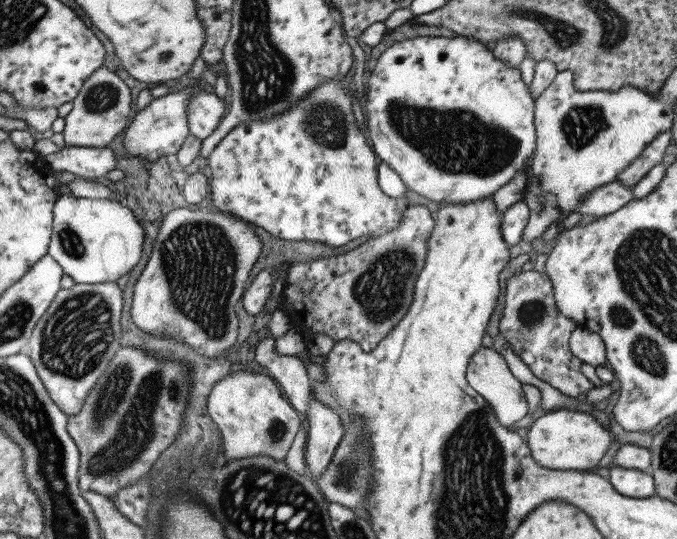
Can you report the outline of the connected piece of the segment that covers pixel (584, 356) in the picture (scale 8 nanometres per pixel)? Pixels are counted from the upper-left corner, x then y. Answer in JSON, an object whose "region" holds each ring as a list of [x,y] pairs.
{"region":[[[576,327],[568,338],[568,347],[571,354],[582,363],[590,364],[593,367],[606,366],[603,341],[594,332]]]}

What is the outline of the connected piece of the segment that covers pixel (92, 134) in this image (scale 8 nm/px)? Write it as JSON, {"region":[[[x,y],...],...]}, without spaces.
{"region":[[[99,67],[85,79],[77,96],[71,101],[71,110],[63,117],[61,134],[65,146],[105,147],[121,134],[131,110],[129,88],[106,67]]]}

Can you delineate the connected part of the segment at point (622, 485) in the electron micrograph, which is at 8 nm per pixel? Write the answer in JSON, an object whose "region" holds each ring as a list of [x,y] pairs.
{"region":[[[609,467],[609,482],[619,494],[629,498],[649,498],[654,495],[654,484],[649,472],[635,469]]]}

